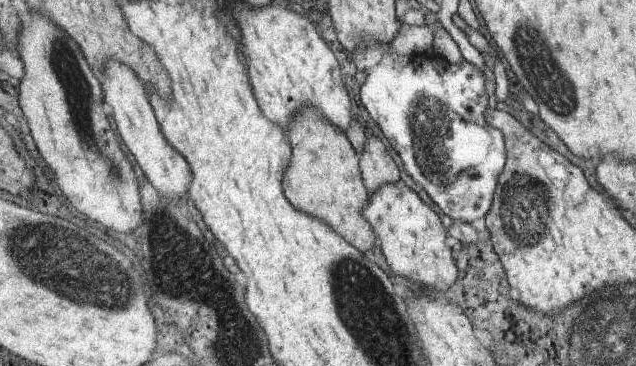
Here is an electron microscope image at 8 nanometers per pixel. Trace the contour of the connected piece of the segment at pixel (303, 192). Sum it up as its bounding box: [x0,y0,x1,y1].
[282,107,376,254]

